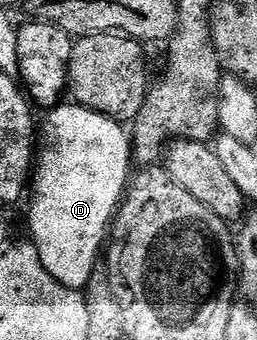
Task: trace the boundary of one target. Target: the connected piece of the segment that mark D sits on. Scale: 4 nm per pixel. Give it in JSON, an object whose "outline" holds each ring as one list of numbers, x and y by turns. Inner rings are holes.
{"outline":[[65,102,60,106,52,109,48,113,49,120,40,121,39,124,39,143,35,148,35,167,31,172,31,196,33,192,33,201,29,204,29,232,33,235,31,244,38,248,39,258,42,259,43,266,51,276,62,283,63,286,73,289,84,289,92,280,95,269,98,267,97,255,102,255,103,245,107,240,107,233,110,231,113,218,119,211,119,205,127,191,127,185,131,180,131,171,129,172,129,164,133,160,133,150,131,147,131,136,128,131,125,132,118,121,113,120,109,116,105,116,102,112,96,112,90,108,82,108,76,102]]}

